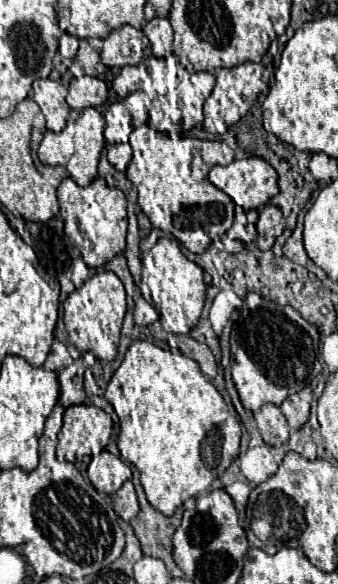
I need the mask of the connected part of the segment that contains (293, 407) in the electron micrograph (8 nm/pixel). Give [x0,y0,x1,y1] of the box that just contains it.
[281,387,311,429]

